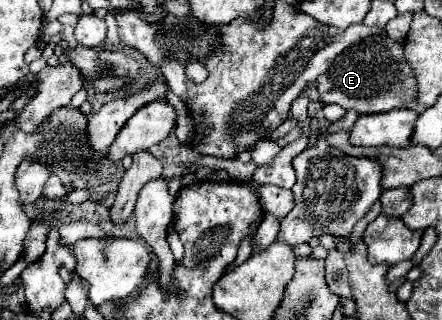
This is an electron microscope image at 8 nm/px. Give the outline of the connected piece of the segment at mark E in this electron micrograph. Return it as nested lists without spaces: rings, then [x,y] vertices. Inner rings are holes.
[[[373,36],[359,44],[353,44],[335,60],[331,70],[315,82],[323,104],[339,104],[345,110],[355,110],[357,114],[389,112],[395,108],[407,108],[417,100],[417,78],[413,68],[405,60],[403,44],[391,40],[389,36]]]

